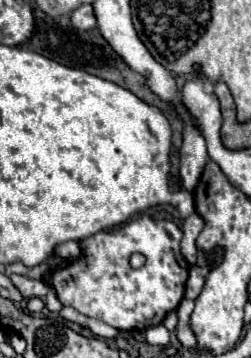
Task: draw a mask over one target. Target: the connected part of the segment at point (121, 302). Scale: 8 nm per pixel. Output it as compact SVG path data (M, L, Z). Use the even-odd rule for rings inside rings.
M142 214L118 230L98 232L82 240L84 256L68 262L62 270L52 270L46 282L56 288L64 306L98 318L118 330L144 330L162 324L168 312L176 310L184 298L184 284L188 280L188 262L180 252L182 230L170 220L152 220ZM134 252L146 256L144 268L134 270L128 260Z

